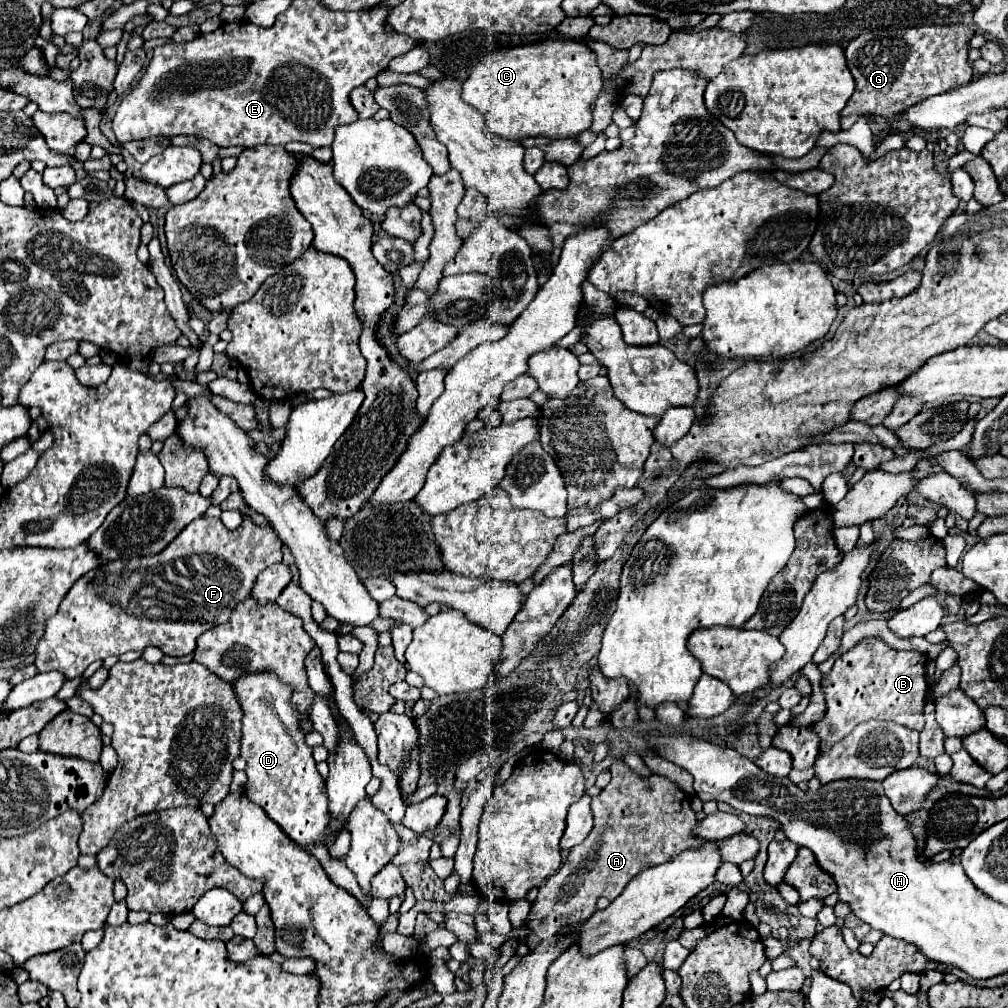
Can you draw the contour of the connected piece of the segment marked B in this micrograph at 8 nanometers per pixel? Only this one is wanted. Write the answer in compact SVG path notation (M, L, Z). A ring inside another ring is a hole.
M880 638L860 640L844 652L828 674L822 674L820 688L826 698L826 716L816 722L812 732L820 736L820 752L844 740L858 724L868 720L892 720L900 726L918 730L924 728L924 704L928 702L926 680L928 656L920 652L898 652ZM830 726L834 732L830 732Z

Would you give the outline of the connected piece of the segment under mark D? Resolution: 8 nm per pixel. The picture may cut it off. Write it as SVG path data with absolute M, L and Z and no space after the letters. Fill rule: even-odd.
M248 674L242 676L236 684L236 694L240 698L240 704L244 708L242 718L242 758L248 762L246 774L248 774L248 792L246 796L260 804L264 812L302 848L310 844L322 844L324 832L328 824L328 798L324 792L324 778L316 770L316 762L312 758L312 748L304 742L304 732L298 728L298 714L290 708L290 696L292 690L282 684L274 674Z

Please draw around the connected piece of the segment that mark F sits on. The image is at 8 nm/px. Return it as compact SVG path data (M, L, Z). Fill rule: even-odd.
M242 514L242 517L242 526L240 526L238 530L226 530L220 519L202 516L202 518L194 520L188 528L184 528L184 532L182 532L172 544L168 544L168 546L164 548L164 552L160 552L160 554L156 554L156 556L142 556L142 558L106 562L106 566L98 566L98 568L94 568L92 572L86 572L80 580L74 582L72 590L68 590L68 594L64 596L64 600L62 600L58 612L56 612L52 618L46 620L44 636L38 640L38 646L36 646L36 662L34 662L34 664L36 664L38 672L58 670L58 672L62 672L68 680L72 680L72 678L76 678L76 676L82 676L84 670L86 670L92 662L104 660L104 658L108 658L108 656L120 656L120 654L124 654L124 652L128 652L128 650L140 650L140 652L142 652L146 646L158 646L158 648L162 648L164 654L168 654L168 656L184 656L184 654L194 652L194 648L196 648L196 638L198 638L200 634L204 634L206 630L214 628L216 622L218 622L218 624L224 624L224 622L230 618L230 614L232 614L232 610L236 608L236 604L242 602L242 600L252 592L252 584L256 582L258 574L260 574L264 568L272 566L274 562L280 562L280 560L282 560L282 542L280 542L280 538L276 536L276 532L274 532L272 528L260 528L259 525L252 522L245 514Z

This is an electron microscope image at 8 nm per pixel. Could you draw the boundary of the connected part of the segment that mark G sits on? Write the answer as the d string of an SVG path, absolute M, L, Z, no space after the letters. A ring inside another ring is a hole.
M952 24L876 30L854 38L846 48L846 60L856 80L856 92L842 110L842 128L848 130L862 114L880 114L890 118L928 96L944 94L968 84L974 70L968 62L966 42L972 36L972 28Z

